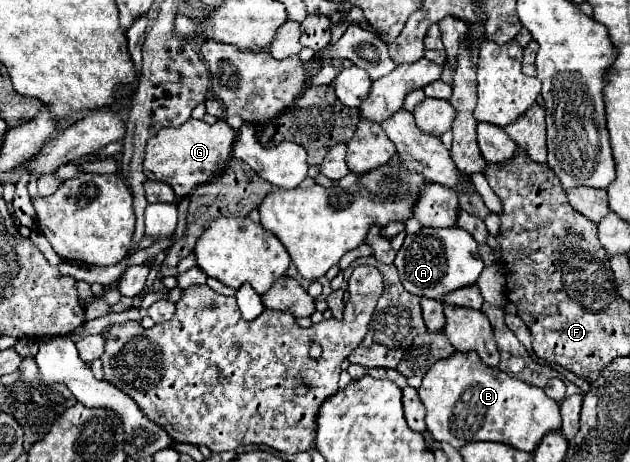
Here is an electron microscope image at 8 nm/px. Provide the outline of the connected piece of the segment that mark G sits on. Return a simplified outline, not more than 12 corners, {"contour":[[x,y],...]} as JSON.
{"contour":[[189,118],[145,146],[143,172],[177,198],[227,168],[235,130]]}

